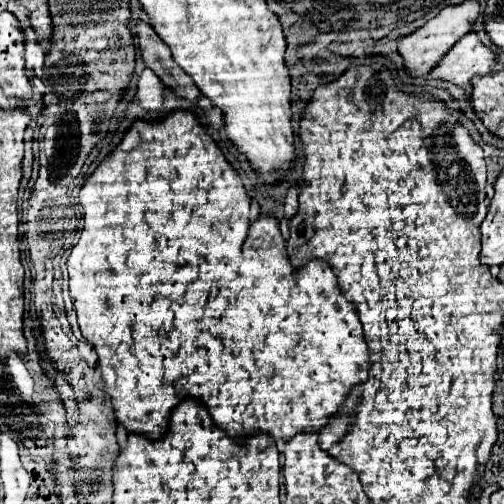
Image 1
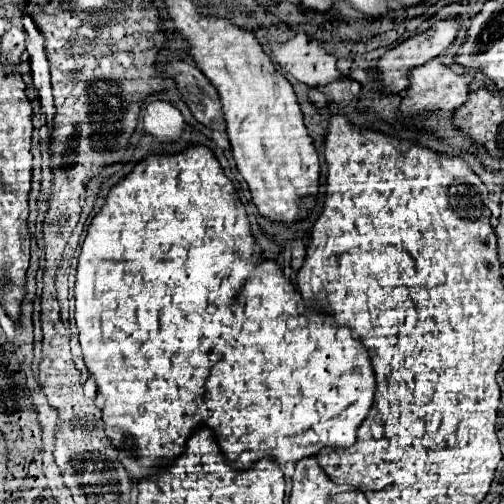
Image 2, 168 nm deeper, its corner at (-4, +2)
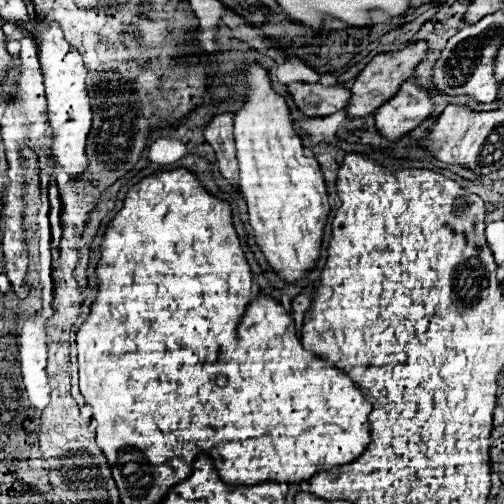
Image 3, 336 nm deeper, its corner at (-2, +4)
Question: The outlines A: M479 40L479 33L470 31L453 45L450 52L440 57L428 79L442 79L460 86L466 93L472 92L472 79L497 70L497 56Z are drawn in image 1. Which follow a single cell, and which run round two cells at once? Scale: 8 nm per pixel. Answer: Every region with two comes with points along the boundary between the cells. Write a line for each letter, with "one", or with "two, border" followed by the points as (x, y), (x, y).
A: one

